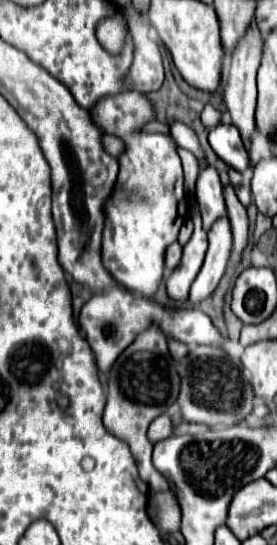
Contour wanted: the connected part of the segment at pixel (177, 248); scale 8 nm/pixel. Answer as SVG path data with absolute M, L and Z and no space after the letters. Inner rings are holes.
M174 242L166 252L166 270L172 272L178 266L180 258L182 258L182 246L178 242Z

